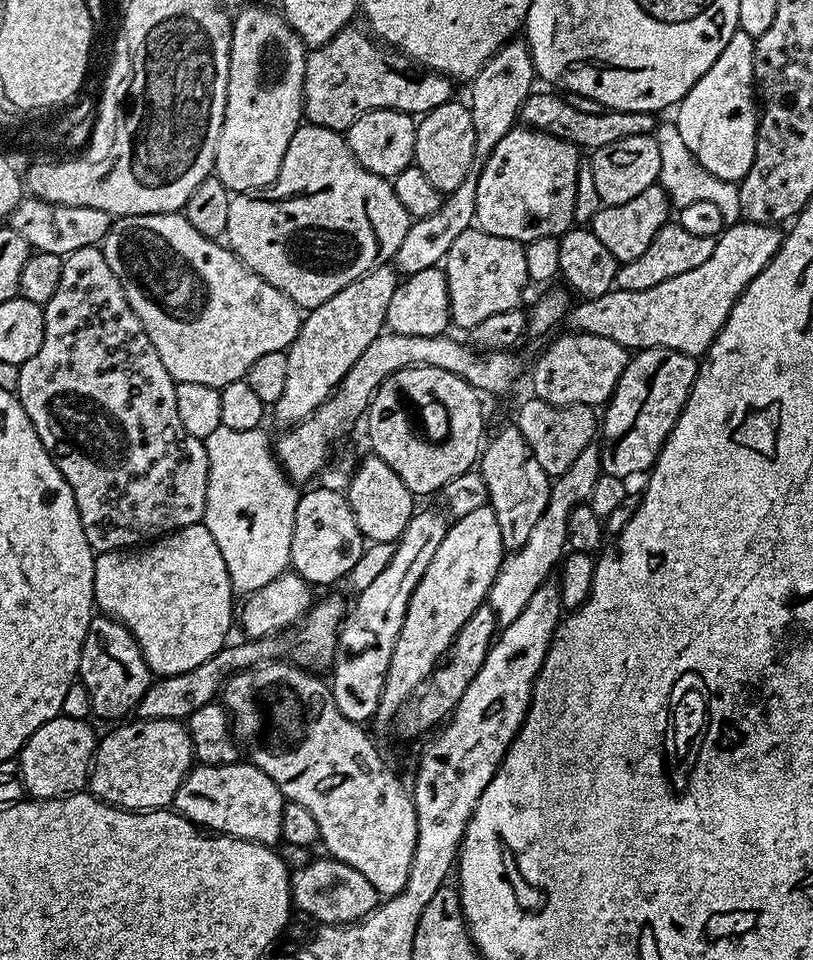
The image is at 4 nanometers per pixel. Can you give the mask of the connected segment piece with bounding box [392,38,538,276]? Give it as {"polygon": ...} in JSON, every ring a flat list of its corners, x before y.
{"polygon":[[513,38,508,43,503,44,495,54,486,62,486,66,482,66,482,70,478,70,478,74,470,81,472,88,472,100,470,99,470,107,472,117,474,118,474,158,471,159,470,169,466,172,465,178,462,180,458,190,450,192,442,202,441,207,436,213,428,216,417,218,411,221,406,232,406,236,402,238,402,243,393,256,393,263,396,270,404,276,416,274,421,270,437,267,444,259,447,250,450,250,451,243,454,242,463,230,470,228,475,223,476,217,476,200,478,178,480,177,482,166,494,150,494,146,506,138,506,134,511,128,517,127,518,117,520,115,520,107,526,102,526,98,532,95,534,85,537,83,536,67,532,61,532,55,528,49,527,39]]}

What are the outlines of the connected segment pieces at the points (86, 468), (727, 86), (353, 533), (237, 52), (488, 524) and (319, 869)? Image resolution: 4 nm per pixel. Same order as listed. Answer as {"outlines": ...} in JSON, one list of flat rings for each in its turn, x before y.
{"outlines":[[[86,246,82,250,74,250,64,257,62,279,58,282,58,290,54,290,54,298,42,305,44,309,44,333,42,347,38,354,20,365,18,386,14,393,17,400,26,410,34,430,38,430,38,438,42,438,42,446,46,446,52,455,54,466,66,478,70,490,74,494,74,502,78,506,78,514,82,522,82,530,86,534,86,542,93,553,132,550,145,542,151,542,179,528,201,523,206,506,206,490,208,489,208,455,204,442,194,438,194,434,186,434,186,426,178,419,178,405,174,403,177,381,162,366,162,358,158,358,158,350,154,350,154,342,146,334,142,322,138,322,138,314,130,310,130,302,126,302,126,294,122,290,122,282,110,270,110,262,106,262,103,247]],[[737,30,730,42,726,42,726,50,718,54,714,66,698,78,696,85,675,109,674,122,678,126,678,134,682,134,686,146,690,146,690,154,694,154,694,158,714,174,714,178,739,182,754,162,758,123,755,49,753,36]],[[320,486,304,490,295,507,294,534,291,536,291,569,309,582,336,581,360,562,366,541,358,530,345,493]],[[244,8,234,16,232,25,226,110,222,130,218,134,214,169,214,175,232,194,265,188,278,178,286,146,290,146,290,138,294,138,304,114,304,75,309,49,305,48,302,38,283,15,273,8]],[[490,506,449,523,442,546,438,546,434,558,430,558,430,566,426,566,426,574,422,574,422,582,418,582,410,598,400,633,394,642,380,699,379,719,388,720,393,715,392,720,435,670,466,620,487,601,488,591,505,555,502,530,498,530,498,518]],[[323,858,312,860,305,868,291,873,292,902,308,916,313,916,320,924,353,924,370,914,381,903,379,892,370,886,370,882,354,866,346,866,346,862]]]}

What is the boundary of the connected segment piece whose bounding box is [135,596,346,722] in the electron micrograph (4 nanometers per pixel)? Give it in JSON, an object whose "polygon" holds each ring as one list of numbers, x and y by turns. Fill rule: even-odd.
{"polygon":[[328,596,325,600,317,599,309,608,302,626,287,634,248,638,243,641,245,644,234,645,233,643,231,646,225,646,214,658,202,662,202,666,194,666,194,670,186,674,153,679,152,685,140,699,135,715,141,720,187,721,188,716,194,714,194,710,202,710,204,704,211,704,217,699,225,680,233,672,253,668,255,664,262,664,265,660,287,658,291,663,305,670,327,669,336,653,336,639,340,633,340,622,344,619,345,611,346,604,343,604,336,596]]}

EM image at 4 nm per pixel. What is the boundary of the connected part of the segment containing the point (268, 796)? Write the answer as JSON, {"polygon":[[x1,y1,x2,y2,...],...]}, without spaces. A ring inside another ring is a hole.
{"polygon":[[237,762,193,767,182,786,178,786,174,808,192,824,203,826,213,833,236,836,255,844,276,846,281,843,282,810,285,803,278,786,274,786,267,774,250,762]]}

